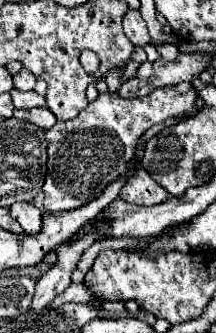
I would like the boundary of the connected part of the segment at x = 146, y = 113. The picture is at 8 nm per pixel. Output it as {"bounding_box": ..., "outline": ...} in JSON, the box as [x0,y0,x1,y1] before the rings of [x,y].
{"bounding_box":[43,82,197,212],"outline":[[[189,82],[181,86],[167,86],[153,90],[153,94],[135,100],[123,100],[115,92],[99,94],[77,118],[69,122],[57,122],[45,132],[47,146],[47,178],[43,184],[45,194],[45,212],[65,212],[83,206],[87,200],[93,200],[101,190],[119,178],[127,162],[135,154],[137,140],[155,124],[165,122],[171,116],[195,112],[197,94]]]}

